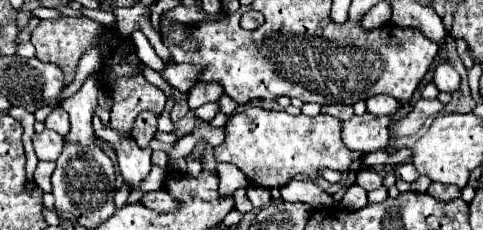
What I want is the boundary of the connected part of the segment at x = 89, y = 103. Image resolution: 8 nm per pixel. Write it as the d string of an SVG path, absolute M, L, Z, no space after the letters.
M89 75L87 81L83 83L83 87L73 97L69 97L61 103L63 109L71 117L71 131L65 137L67 143L79 143L83 147L95 145L91 119L93 119L93 111L97 107L97 91L99 91L97 75Z

